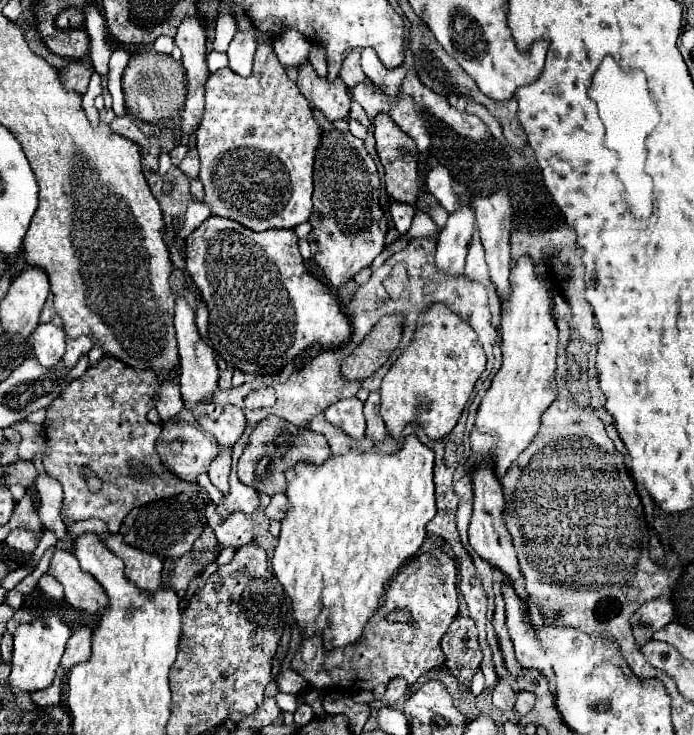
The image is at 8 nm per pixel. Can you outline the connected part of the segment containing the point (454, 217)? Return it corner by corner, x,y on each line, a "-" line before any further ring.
463,198
465,206
453,212
447,220
447,226
437,238
435,266
447,276
461,276
465,268
465,254
469,240
475,230
475,214
469,202

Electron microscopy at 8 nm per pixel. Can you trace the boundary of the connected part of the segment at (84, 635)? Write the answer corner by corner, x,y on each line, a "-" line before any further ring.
83,626
83,628
79,628
71,634
71,638
67,640
67,650
65,650
63,660
61,660
63,670
73,668
75,664
89,660
89,656
91,656
91,636
93,636
93,630
87,628
87,626

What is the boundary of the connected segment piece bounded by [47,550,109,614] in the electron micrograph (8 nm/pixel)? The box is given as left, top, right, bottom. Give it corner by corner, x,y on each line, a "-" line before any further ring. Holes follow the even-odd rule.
55,550
47,572
63,584
67,602
73,608
95,614
99,610
103,612
105,604
109,604
105,590
97,584
97,580
93,580
93,576
89,576
79,568
77,558
73,554
65,550
-
99,598
101,598
101,606
99,606

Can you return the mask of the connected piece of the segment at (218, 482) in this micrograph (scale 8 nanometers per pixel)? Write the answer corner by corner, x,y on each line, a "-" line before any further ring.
223,450
209,466
209,478
211,482
221,490
223,496
229,492
229,472
231,472
231,452

